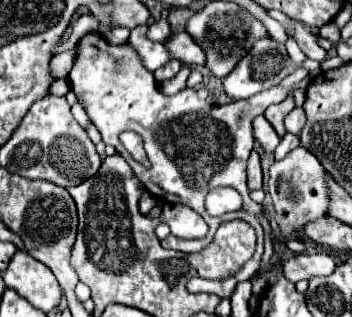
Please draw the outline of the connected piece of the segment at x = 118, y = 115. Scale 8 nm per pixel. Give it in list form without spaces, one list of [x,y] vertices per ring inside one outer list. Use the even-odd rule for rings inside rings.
[[[88,33],[78,41],[78,57],[74,59],[74,67],[68,75],[70,87],[76,93],[80,105],[86,109],[90,121],[96,125],[96,129],[102,135],[102,141],[106,145],[112,145],[132,167],[140,183],[160,201],[166,203],[182,203],[192,207],[194,211],[202,213],[210,231],[206,239],[198,241],[186,241],[174,235],[168,235],[162,241],[164,249],[176,249],[182,253],[200,253],[204,251],[212,239],[216,229],[222,221],[230,219],[244,219],[248,221],[258,235],[256,253],[252,259],[242,267],[236,277],[228,281],[208,281],[208,279],[190,279],[188,291],[190,293],[214,293],[218,297],[232,297],[236,285],[240,281],[252,279],[260,269],[260,259],[264,253],[264,231],[258,221],[258,215],[264,213],[262,205],[254,203],[250,199],[250,191],[246,185],[246,161],[252,153],[254,135],[252,135],[252,121],[254,117],[262,115],[268,105],[280,103],[286,99],[288,91],[280,87],[272,87],[268,91],[262,91],[260,95],[254,95],[244,101],[234,101],[230,105],[210,105],[208,101],[200,99],[196,91],[182,89],[182,93],[176,93],[172,97],[164,95],[158,85],[154,83],[154,73],[150,73],[144,65],[140,55],[130,43],[124,45],[108,45],[98,33]],[[114,61],[122,61],[122,69],[114,71]],[[124,131],[134,131],[144,139],[144,149],[150,161],[150,167],[142,167],[136,163],[130,153],[122,147],[118,135]],[[214,187],[232,187],[242,195],[242,209],[236,213],[226,213],[220,217],[212,217],[206,211],[204,199],[206,193]]]

